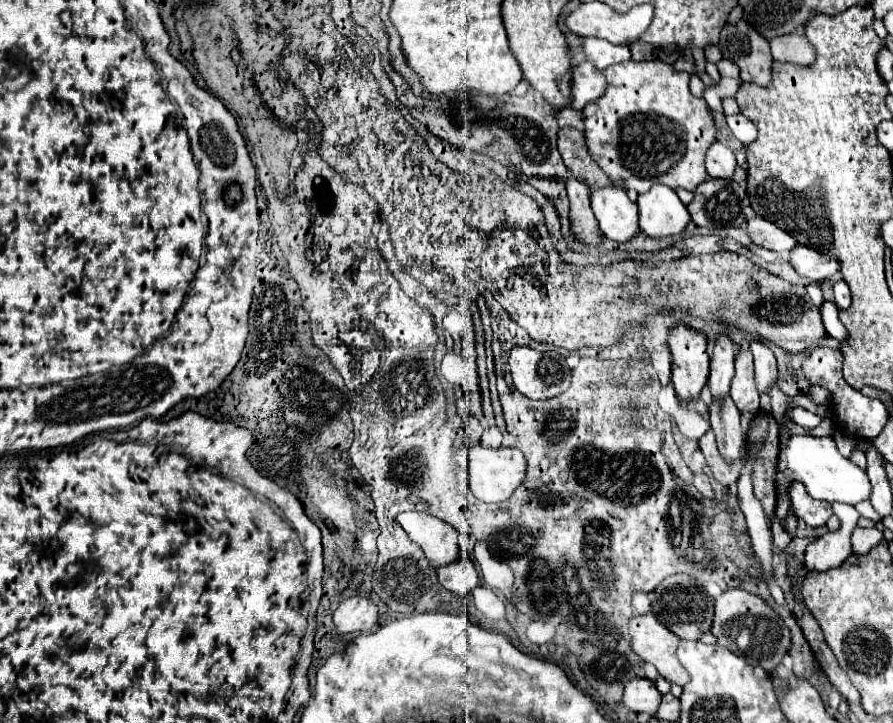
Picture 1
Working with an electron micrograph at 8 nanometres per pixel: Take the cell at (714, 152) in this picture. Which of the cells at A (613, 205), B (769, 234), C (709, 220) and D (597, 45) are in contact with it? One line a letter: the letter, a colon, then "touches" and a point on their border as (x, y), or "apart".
A: apart
B: apart
C: touches (720, 178)
D: apart

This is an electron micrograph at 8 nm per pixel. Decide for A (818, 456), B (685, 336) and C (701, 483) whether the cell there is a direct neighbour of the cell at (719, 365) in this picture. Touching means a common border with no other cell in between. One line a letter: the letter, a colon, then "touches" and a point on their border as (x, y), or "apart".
A: apart
B: touches (708, 370)
C: apart

